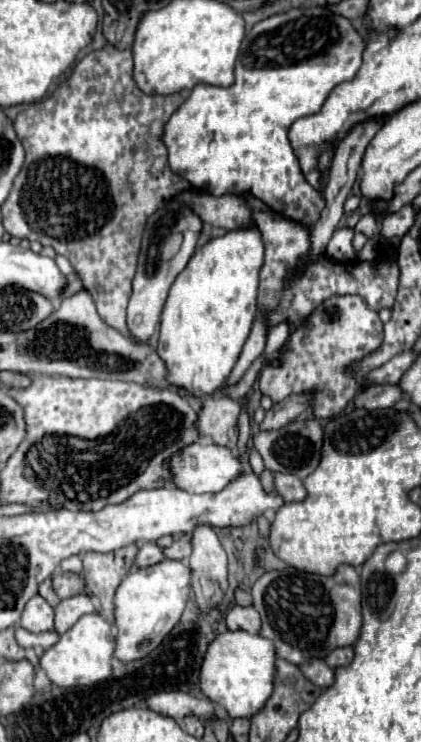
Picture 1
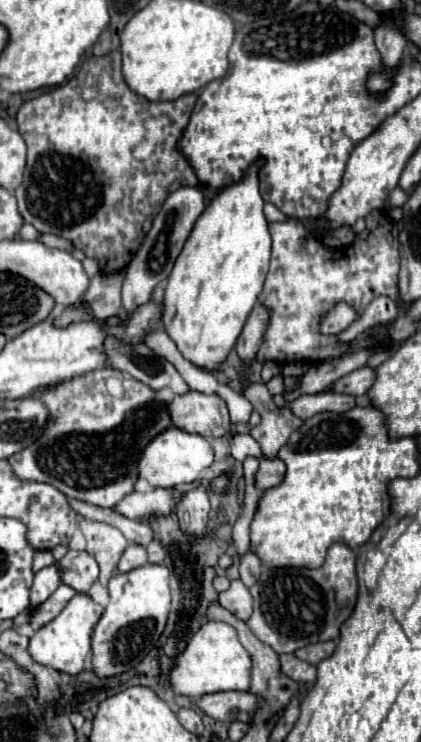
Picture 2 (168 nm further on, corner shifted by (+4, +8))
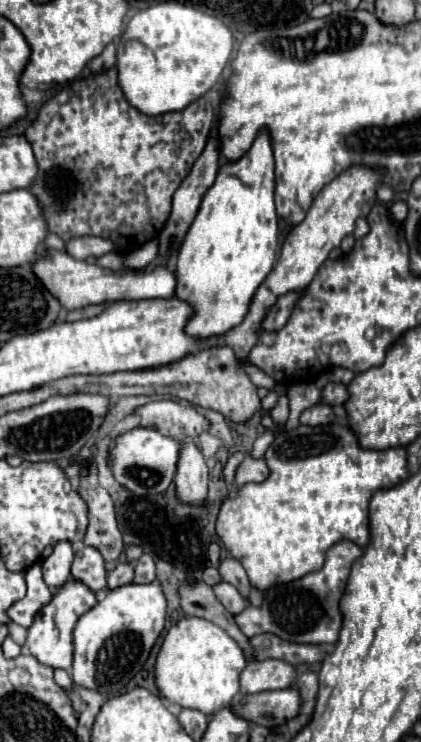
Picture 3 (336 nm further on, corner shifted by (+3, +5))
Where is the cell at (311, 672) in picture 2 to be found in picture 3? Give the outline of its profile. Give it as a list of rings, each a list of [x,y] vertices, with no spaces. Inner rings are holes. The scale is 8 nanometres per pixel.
[[[250,660],[240,672],[240,692],[256,694],[266,690],[280,690],[292,686],[298,668],[282,660]]]

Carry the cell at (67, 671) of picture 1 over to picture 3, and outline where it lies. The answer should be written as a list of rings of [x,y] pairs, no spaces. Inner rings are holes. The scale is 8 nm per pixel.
[[[68,578],[64,586],[56,590],[52,600],[40,608],[40,612],[34,616],[32,626],[28,628],[28,636],[24,642],[24,648],[40,662],[52,668],[64,668],[68,670],[72,666],[72,656],[74,656],[74,644],[72,644],[72,630],[78,622],[78,618],[88,612],[90,608],[96,606],[96,596],[94,592],[82,584],[80,580]]]

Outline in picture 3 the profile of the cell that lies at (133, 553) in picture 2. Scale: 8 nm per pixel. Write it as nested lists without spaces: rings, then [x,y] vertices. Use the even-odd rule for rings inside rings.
[[[120,562],[110,574],[108,574],[108,590],[120,588],[124,584],[130,584],[134,578],[134,566],[128,562]]]

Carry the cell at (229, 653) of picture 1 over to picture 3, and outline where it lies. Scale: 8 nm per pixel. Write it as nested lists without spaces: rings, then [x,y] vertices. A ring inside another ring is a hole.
[[[196,616],[180,618],[164,636],[156,656],[154,680],[160,694],[182,708],[196,708],[204,714],[214,714],[232,704],[238,696],[238,676],[246,666],[242,648],[216,624]]]

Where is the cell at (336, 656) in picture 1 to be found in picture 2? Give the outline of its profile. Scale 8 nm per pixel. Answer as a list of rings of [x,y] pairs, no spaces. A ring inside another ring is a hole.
[[[327,641],[327,643],[315,643],[315,645],[307,645],[303,649],[299,649],[295,655],[303,661],[309,661],[313,665],[319,665],[323,659],[331,657],[335,653],[335,643],[333,641]]]

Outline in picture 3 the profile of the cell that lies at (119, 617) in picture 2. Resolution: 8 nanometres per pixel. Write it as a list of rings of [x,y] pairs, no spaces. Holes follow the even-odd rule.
[[[158,582],[128,584],[110,590],[104,602],[90,608],[74,626],[74,662],[72,680],[76,686],[96,690],[100,694],[120,694],[124,686],[140,672],[150,648],[164,630],[166,598]]]

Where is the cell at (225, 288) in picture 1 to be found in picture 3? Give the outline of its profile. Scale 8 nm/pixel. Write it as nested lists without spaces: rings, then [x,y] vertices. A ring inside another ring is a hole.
[[[260,130],[254,144],[242,158],[222,164],[216,182],[204,194],[198,214],[190,224],[176,264],[176,298],[186,300],[194,308],[194,316],[186,326],[186,334],[194,338],[220,336],[244,320],[258,286],[266,280],[276,264],[278,254],[278,214],[274,208],[274,150],[268,130]]]

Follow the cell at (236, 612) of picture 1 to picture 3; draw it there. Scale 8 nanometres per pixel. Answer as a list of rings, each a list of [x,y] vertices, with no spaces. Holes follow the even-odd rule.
[[[218,582],[218,584],[214,586],[214,594],[216,594],[216,598],[220,600],[220,604],[222,604],[230,614],[238,614],[238,612],[242,612],[242,610],[248,606],[248,600],[242,598],[240,592],[238,592],[232,584],[228,584],[228,582]]]

